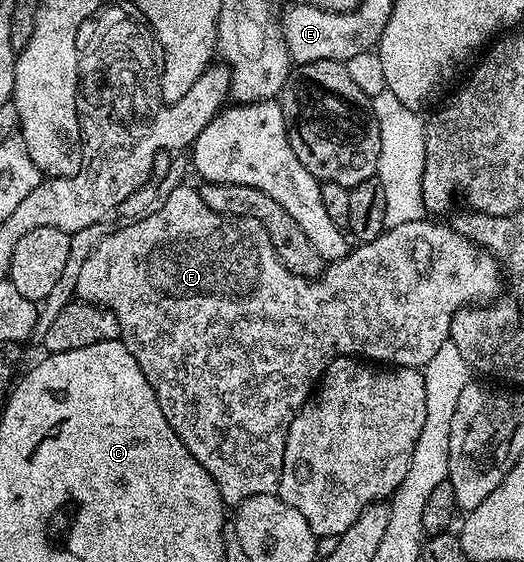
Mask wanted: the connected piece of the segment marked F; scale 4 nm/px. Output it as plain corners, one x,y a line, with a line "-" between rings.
184,182
176,186
176,190
165,193
157,207
146,215
123,223
123,228
115,227
102,239
100,246
92,250
84,266
80,266
80,278
76,278
74,294
79,301
100,304
113,310
116,322
120,322
120,339
132,354
132,358
136,358
140,370
144,370
144,378
148,378
156,394
156,402
160,402
160,410
164,410
164,418
168,418
168,426
172,426
180,442
188,446
192,458
196,458
196,462
200,462
200,466
208,470
208,474
220,490
223,501
227,505
237,506
253,496
277,493
284,466
288,426
310,399
326,367
335,358
359,356
382,366
425,369
426,364
432,362
432,354
436,354
436,350
440,350
440,346
449,341
452,318
463,306
498,299
504,288
504,273
498,261
485,248
473,244
468,236
460,235
457,228
449,223
433,224
430,220
433,219
423,218
406,222
384,231
371,244
359,243
351,247
344,258
327,263
321,276
306,280
303,276
292,274
292,270
283,266
276,250
272,250
268,230
264,230
260,222
256,222
251,216
225,216
216,210
208,210
208,206
204,206
200,198
197,187
189,188
189,183

